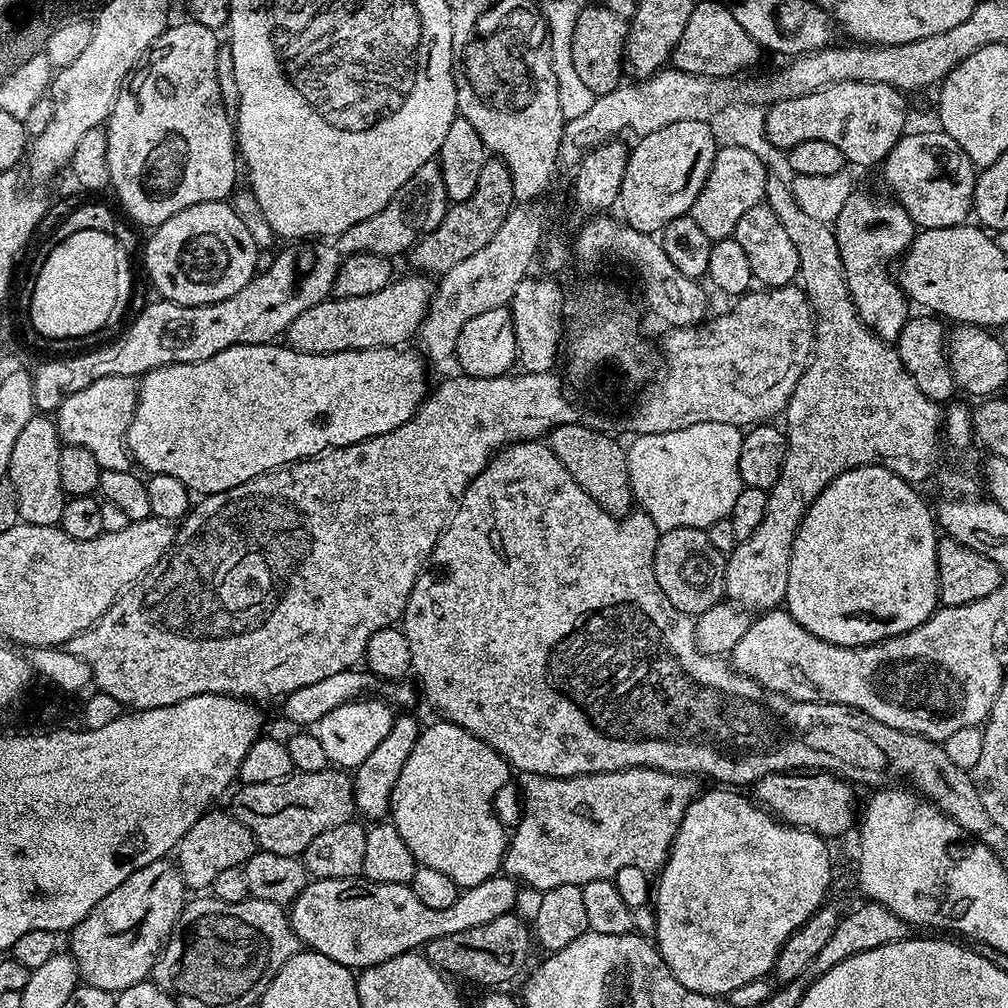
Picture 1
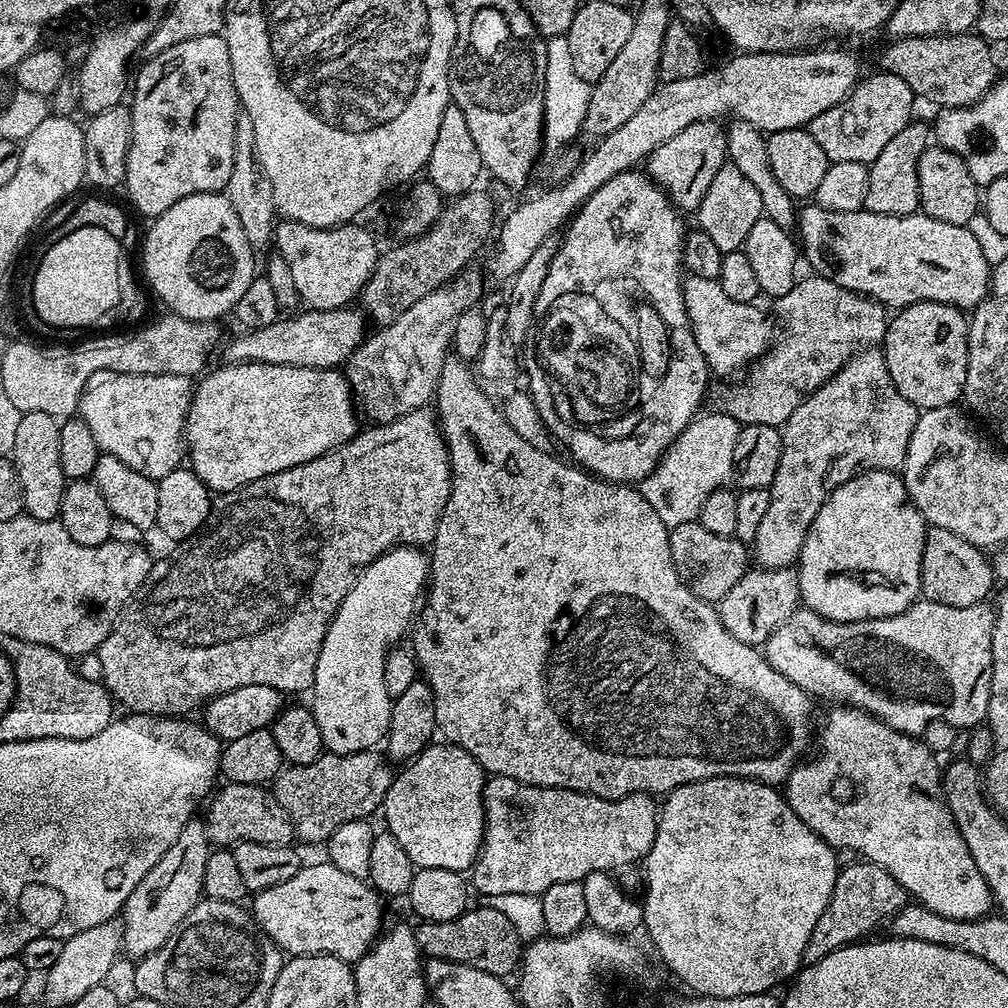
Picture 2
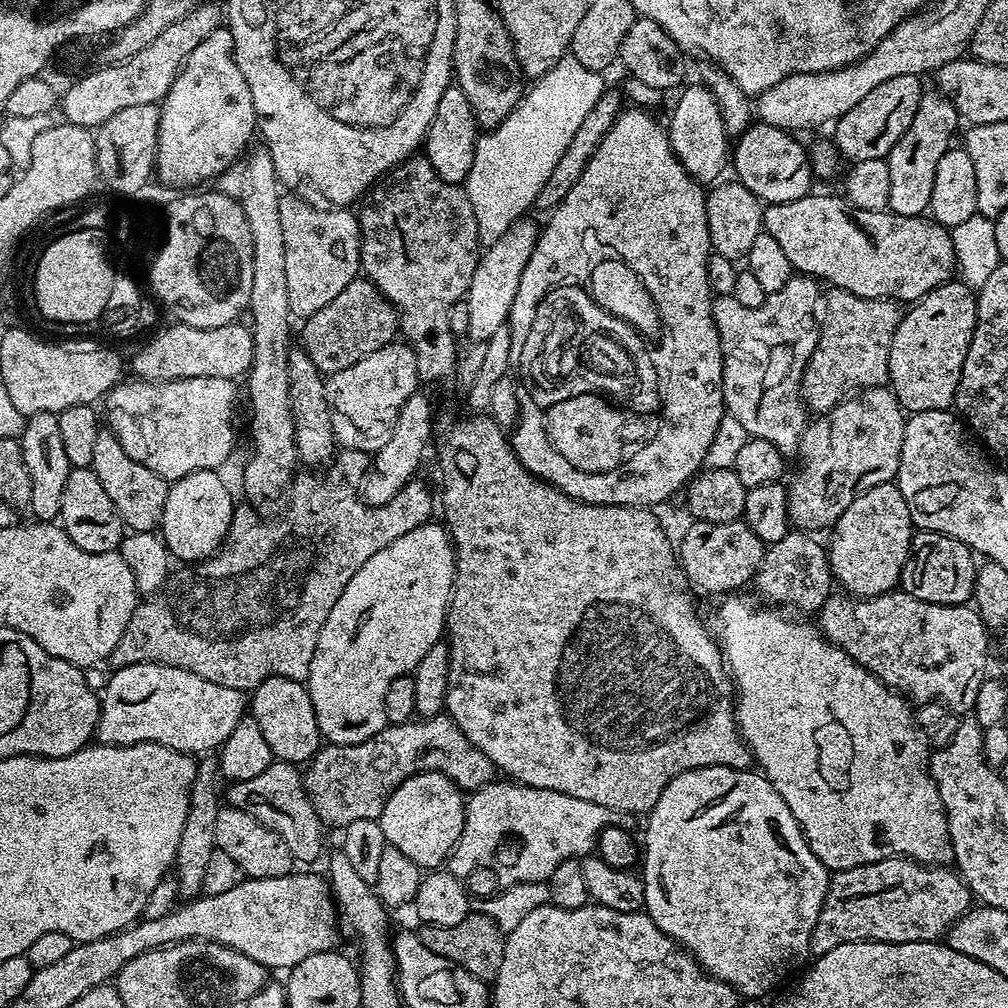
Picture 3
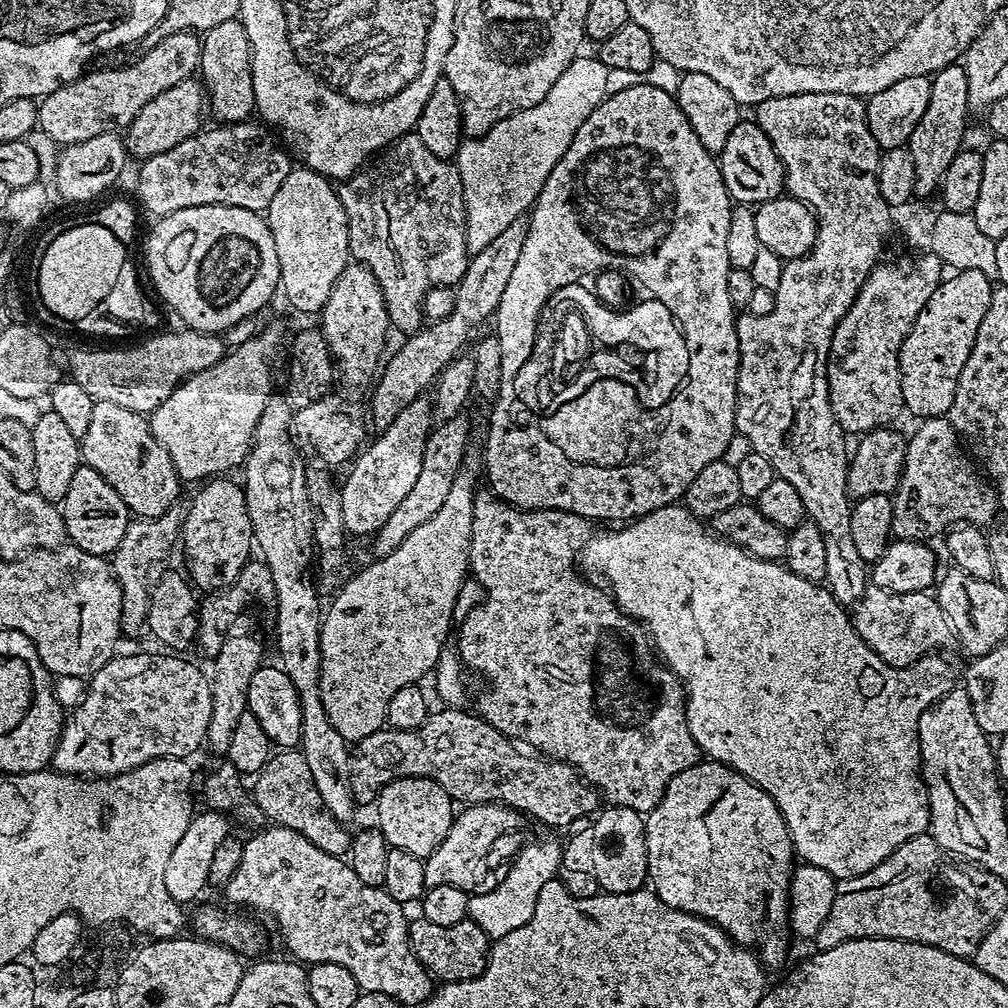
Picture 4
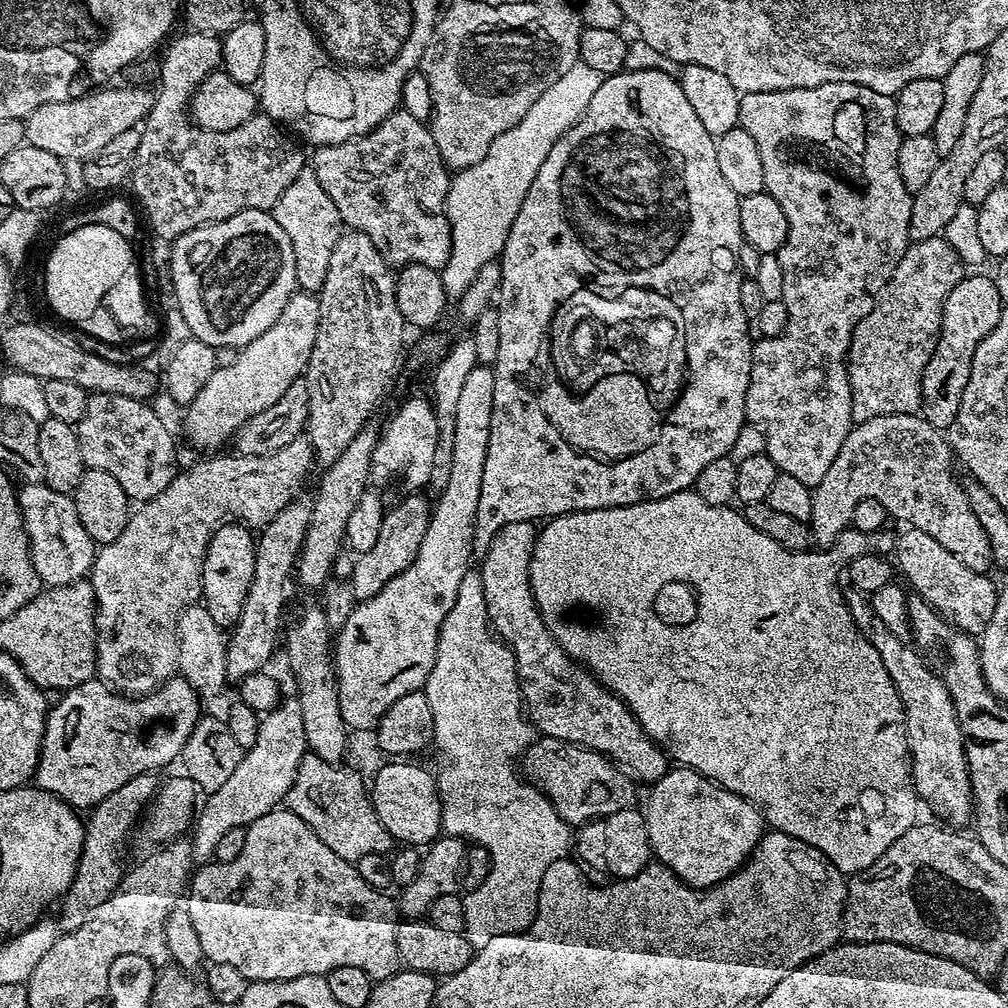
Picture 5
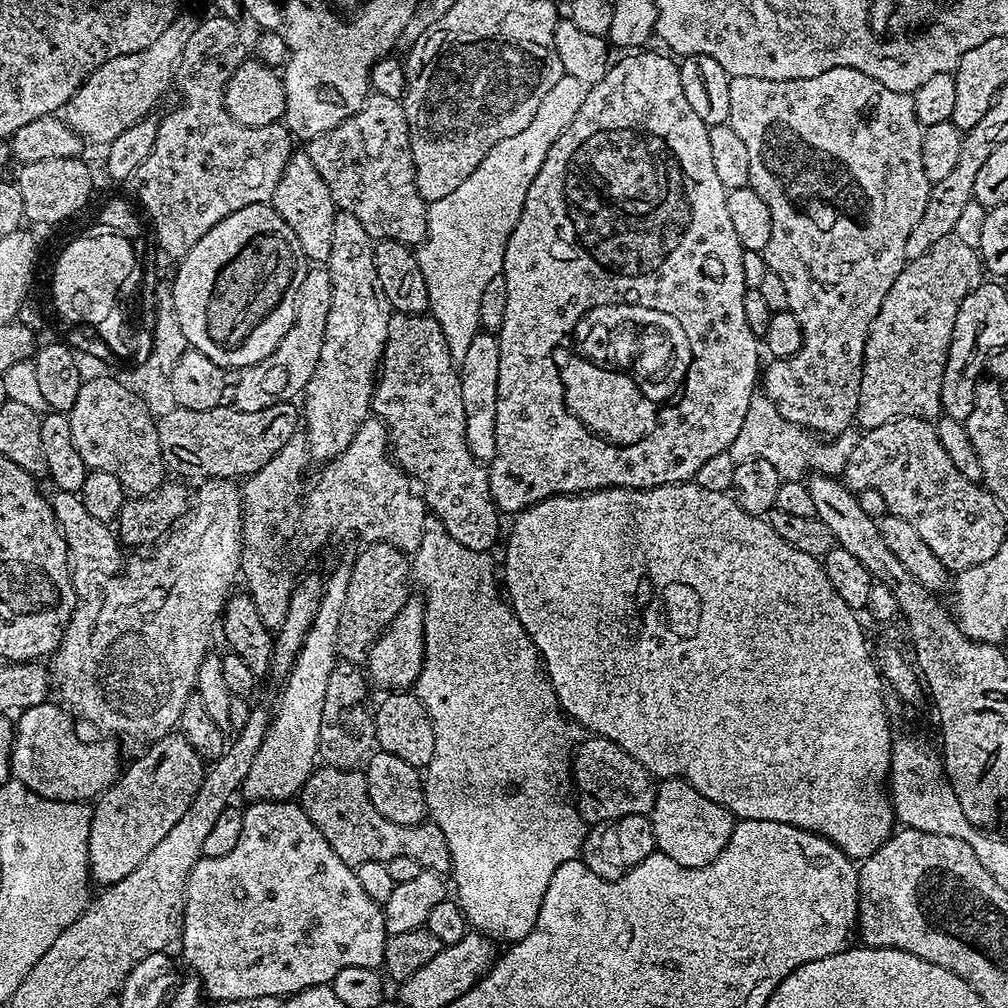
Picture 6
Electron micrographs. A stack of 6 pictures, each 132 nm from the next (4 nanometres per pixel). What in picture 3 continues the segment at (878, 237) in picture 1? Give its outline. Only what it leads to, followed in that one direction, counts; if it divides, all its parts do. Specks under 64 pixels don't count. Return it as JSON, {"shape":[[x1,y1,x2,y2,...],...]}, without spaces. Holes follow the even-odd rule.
{"shape":[[938,90,925,91,918,102,914,122,894,142,886,157,890,172,890,198,887,211,898,216,924,216,929,211,934,190,934,174,938,168,938,158,946,154,953,143,952,131,962,117,956,107]]}

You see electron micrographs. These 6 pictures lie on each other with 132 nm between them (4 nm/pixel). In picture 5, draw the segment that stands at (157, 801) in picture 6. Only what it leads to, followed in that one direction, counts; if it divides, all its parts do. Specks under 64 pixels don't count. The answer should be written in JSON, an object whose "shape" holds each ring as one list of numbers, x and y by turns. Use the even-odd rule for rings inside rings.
{"shape":[[145,774,126,782,126,786,114,790,114,794,110,794,87,813,84,848,80,851,76,877,72,879,68,891,64,893,58,904,60,907,58,928,61,933,78,930,78,926,82,926,86,918,90,918,90,910,102,906,102,902,106,902,106,898,110,898,112,891,120,884,120,877,126,871,125,865,120,865,124,860,124,843,127,842,132,827,135,824,137,827,142,806,147,805,156,794,158,787,156,778,155,775]]}

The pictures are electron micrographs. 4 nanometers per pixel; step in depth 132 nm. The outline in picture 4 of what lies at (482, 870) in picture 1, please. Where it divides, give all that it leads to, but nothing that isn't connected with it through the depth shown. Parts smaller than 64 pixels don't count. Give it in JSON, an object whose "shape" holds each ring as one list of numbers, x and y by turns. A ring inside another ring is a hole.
{"shape":[[413,776,386,785,374,801,375,808,380,819,378,827,388,847,406,850,406,854,421,858,430,855,438,842,446,838,446,830,450,830,454,815,454,802,438,782]]}

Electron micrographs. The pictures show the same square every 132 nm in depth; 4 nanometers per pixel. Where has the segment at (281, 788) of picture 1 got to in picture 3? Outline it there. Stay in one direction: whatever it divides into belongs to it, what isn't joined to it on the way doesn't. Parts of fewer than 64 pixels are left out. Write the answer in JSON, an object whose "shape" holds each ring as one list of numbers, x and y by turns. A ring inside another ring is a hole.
{"shape":[[447,714,439,716,425,716,413,719,406,724,388,724,374,738,366,738,366,742,357,744,329,744,325,743,320,751,308,761,303,769,304,789,308,791,308,798,318,814,321,825,333,824,336,830,342,830,350,822,363,820,379,820,386,802,392,791,402,782,420,772,440,772,455,782,461,790,475,790,483,784,493,783,497,775,496,767,458,730,458,726]]}

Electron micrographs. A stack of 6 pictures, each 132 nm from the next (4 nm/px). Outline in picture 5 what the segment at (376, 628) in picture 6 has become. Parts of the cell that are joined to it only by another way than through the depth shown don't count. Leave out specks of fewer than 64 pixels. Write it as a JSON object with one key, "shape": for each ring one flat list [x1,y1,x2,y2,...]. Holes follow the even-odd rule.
{"shape":[[408,494,408,497,401,502,397,508,389,507,384,513,384,521,378,533,378,538,374,546,366,554,362,554,357,566,354,567,350,579,350,586,354,590,357,601,369,600,390,578,402,574,410,562,418,554,418,546,422,546,422,538,426,538,426,526,430,526,433,505,428,504,424,494]]}

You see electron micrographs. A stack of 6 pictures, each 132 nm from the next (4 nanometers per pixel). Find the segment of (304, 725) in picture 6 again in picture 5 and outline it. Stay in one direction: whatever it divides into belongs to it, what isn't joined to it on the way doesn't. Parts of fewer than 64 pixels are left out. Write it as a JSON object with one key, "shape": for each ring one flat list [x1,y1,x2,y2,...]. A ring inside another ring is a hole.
{"shape":[[294,696,285,697,273,711,265,713,258,728,257,741,254,746,245,751,242,762,238,764,234,773,230,774,229,781,218,790,205,797,205,804,199,807,193,827,190,832,192,842,192,857,195,861,206,862,215,857,218,841,227,831,234,828,248,827,263,814,275,811,282,803,284,796,293,784,294,774,300,765,301,758,307,752,305,731,302,725,302,708,299,699]]}

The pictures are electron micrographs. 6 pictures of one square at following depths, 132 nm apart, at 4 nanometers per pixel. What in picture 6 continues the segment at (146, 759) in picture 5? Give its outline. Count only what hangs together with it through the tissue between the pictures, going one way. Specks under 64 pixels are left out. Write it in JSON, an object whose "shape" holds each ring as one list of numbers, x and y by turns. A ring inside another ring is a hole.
{"shape":[[45,702,19,713,20,720,18,716,14,724,11,775,47,800,95,801,104,789,116,783,122,771,120,752,112,741,115,739,87,744,76,733,69,709,52,703]]}

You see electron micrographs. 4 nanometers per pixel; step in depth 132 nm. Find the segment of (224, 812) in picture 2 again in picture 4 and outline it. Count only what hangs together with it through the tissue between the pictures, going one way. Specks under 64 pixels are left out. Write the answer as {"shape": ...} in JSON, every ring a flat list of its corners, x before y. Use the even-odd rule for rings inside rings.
{"shape":[[299,750,277,751,268,757,263,770,255,773,254,780,256,780,256,785,251,785,250,795,262,810,265,821,282,828,289,828,306,838,310,838,310,842,314,842,314,846,318,846,318,850,322,850,326,854,341,858,347,857,348,847,352,844,353,833,347,832,344,829,347,827,341,821,334,819,330,810,326,810,326,806,322,802,322,794,318,794,318,786,314,786,314,774,310,774,310,766,306,766,306,758,303,752]]}

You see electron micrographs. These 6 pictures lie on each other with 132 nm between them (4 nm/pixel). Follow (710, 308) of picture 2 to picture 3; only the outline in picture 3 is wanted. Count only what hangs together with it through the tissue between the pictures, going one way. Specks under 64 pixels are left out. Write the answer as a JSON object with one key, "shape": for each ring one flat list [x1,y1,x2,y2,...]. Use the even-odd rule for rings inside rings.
{"shape":[[794,274,782,290,770,292,757,308,742,306,732,295,716,296,712,302,724,355,722,394,727,415,738,418,749,437,774,442,788,458,799,453,800,436,810,423,805,405,798,402,797,381,788,379,796,367,807,365,816,349,820,337,818,305,822,300,819,287,813,277]]}

